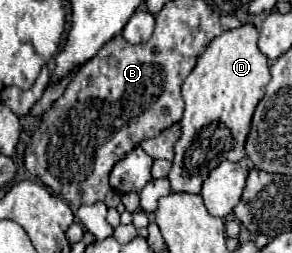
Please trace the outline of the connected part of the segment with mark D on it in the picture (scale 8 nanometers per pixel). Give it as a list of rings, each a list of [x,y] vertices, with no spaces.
[[[242,25],[232,31],[224,31],[220,37],[216,37],[206,51],[200,55],[196,67],[182,83],[182,99],[186,103],[184,117],[178,121],[182,135],[174,145],[174,161],[172,169],[168,173],[170,189],[172,193],[192,193],[198,195],[202,191],[202,183],[214,171],[224,159],[228,161],[240,161],[246,157],[246,137],[250,133],[252,113],[262,95],[266,93],[266,85],[270,81],[270,65],[266,57],[258,51],[258,31],[254,25]]]

